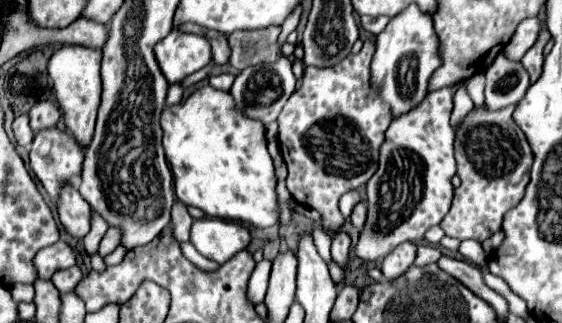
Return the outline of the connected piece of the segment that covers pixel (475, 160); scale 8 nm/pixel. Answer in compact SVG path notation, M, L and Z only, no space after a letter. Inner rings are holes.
M476 107L472 115L468 115L466 121L456 129L454 149L462 185L454 191L452 207L440 223L448 237L458 241L476 239L482 243L492 233L500 231L504 215L524 197L530 179L532 151L526 135L512 121L512 111L514 107L504 107L500 111Z

